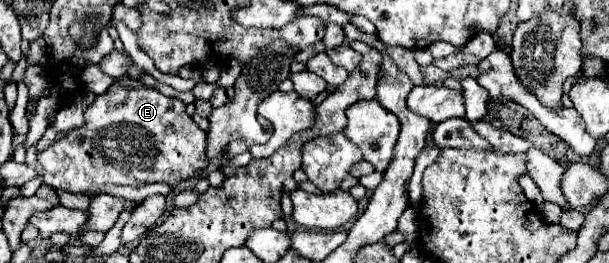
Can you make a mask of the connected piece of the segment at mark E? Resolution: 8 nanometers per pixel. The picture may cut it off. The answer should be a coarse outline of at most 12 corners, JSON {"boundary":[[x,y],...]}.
{"boundary":[[111,85],[43,183],[175,187],[207,167],[181,99]]}

